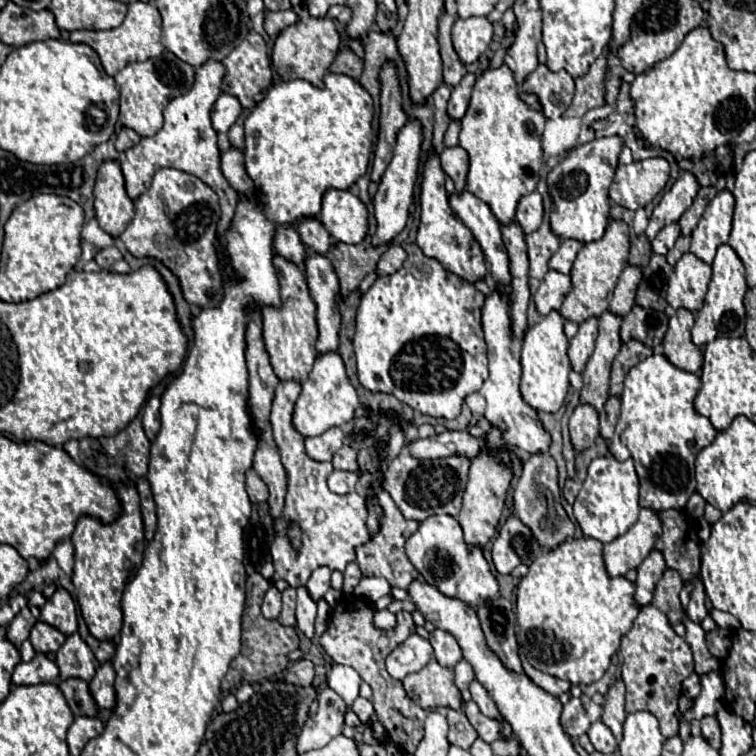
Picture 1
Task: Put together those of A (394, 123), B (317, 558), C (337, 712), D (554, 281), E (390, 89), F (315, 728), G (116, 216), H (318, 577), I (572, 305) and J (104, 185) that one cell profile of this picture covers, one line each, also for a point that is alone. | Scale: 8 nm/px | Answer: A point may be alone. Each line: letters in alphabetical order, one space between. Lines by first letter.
A E
B
C F
D
G J
H
I

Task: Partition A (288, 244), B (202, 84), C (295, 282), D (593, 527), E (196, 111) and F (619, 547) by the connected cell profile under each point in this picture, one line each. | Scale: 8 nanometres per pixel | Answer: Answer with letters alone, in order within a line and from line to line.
A
B E
C
D
F

